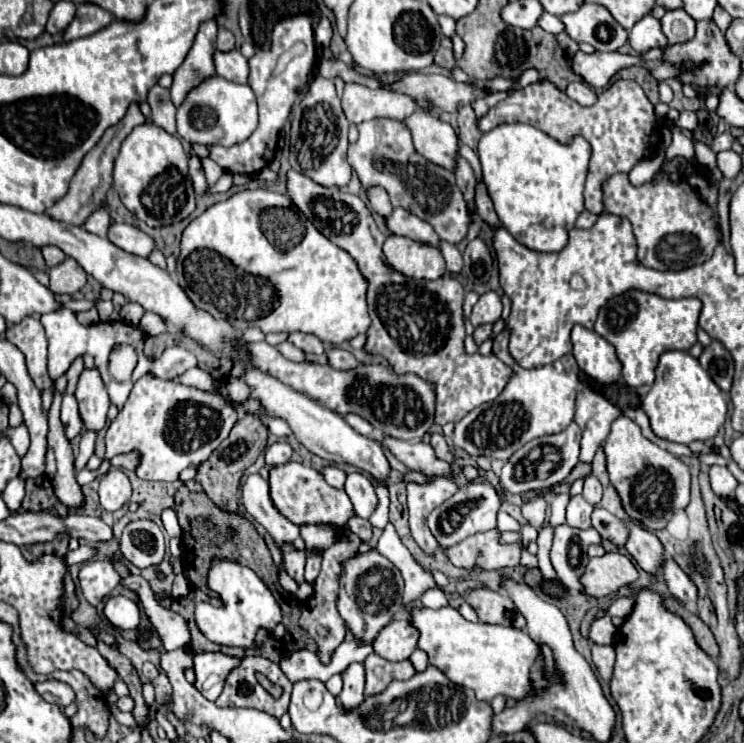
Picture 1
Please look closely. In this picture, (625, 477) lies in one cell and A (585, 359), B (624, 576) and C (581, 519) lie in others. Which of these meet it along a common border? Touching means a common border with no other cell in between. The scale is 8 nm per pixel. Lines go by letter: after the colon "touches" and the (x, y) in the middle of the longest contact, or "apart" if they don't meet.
A: apart
B: apart
C: apart

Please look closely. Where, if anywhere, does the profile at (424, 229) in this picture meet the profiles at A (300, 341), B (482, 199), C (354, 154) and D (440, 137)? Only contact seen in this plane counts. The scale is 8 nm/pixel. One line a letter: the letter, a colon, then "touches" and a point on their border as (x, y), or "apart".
A: apart
B: apart
C: touches (420, 218)
D: apart

